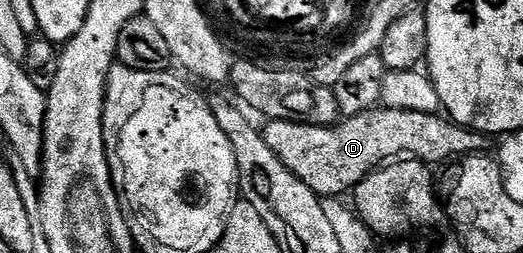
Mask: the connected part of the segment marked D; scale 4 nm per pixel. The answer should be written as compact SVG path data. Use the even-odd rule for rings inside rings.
M378 107L371 111L363 111L363 115L346 117L338 120L336 125L308 125L298 121L271 121L266 120L261 129L261 138L275 151L275 155L311 191L315 191L322 199L337 199L348 194L354 185L374 169L380 169L382 165L401 159L408 155L410 158L425 162L430 167L437 167L440 161L449 161L468 157L470 155L481 155L486 152L490 138L484 133L474 133L471 129L464 129L462 125L456 125L450 121L448 116L437 113L420 113L419 111L399 111L398 109L387 109Z

